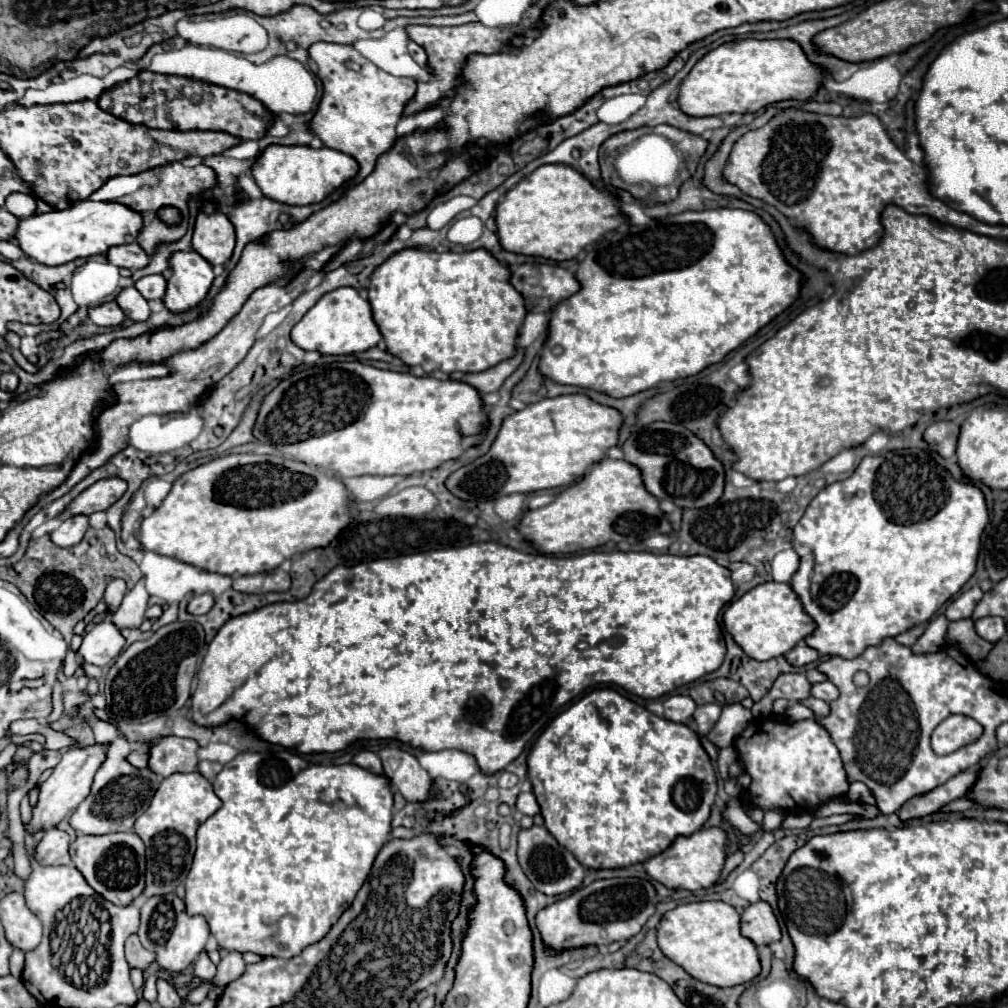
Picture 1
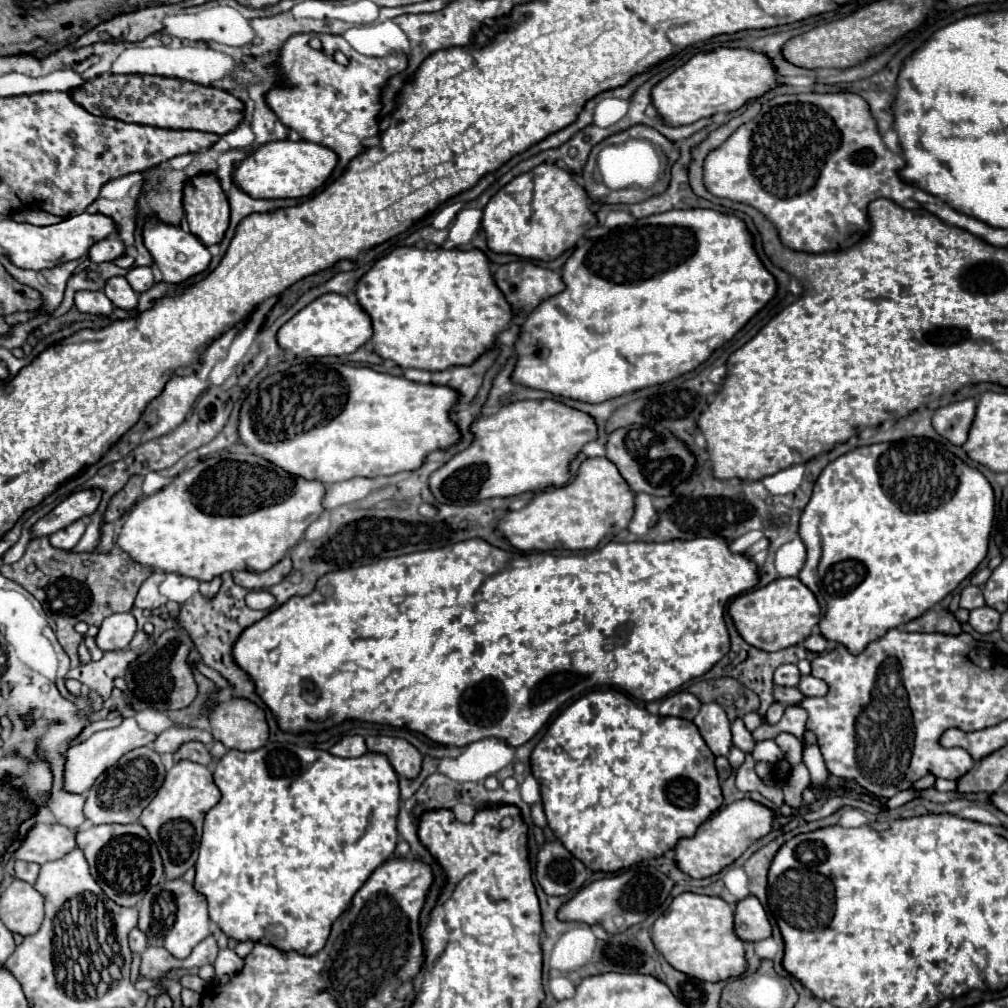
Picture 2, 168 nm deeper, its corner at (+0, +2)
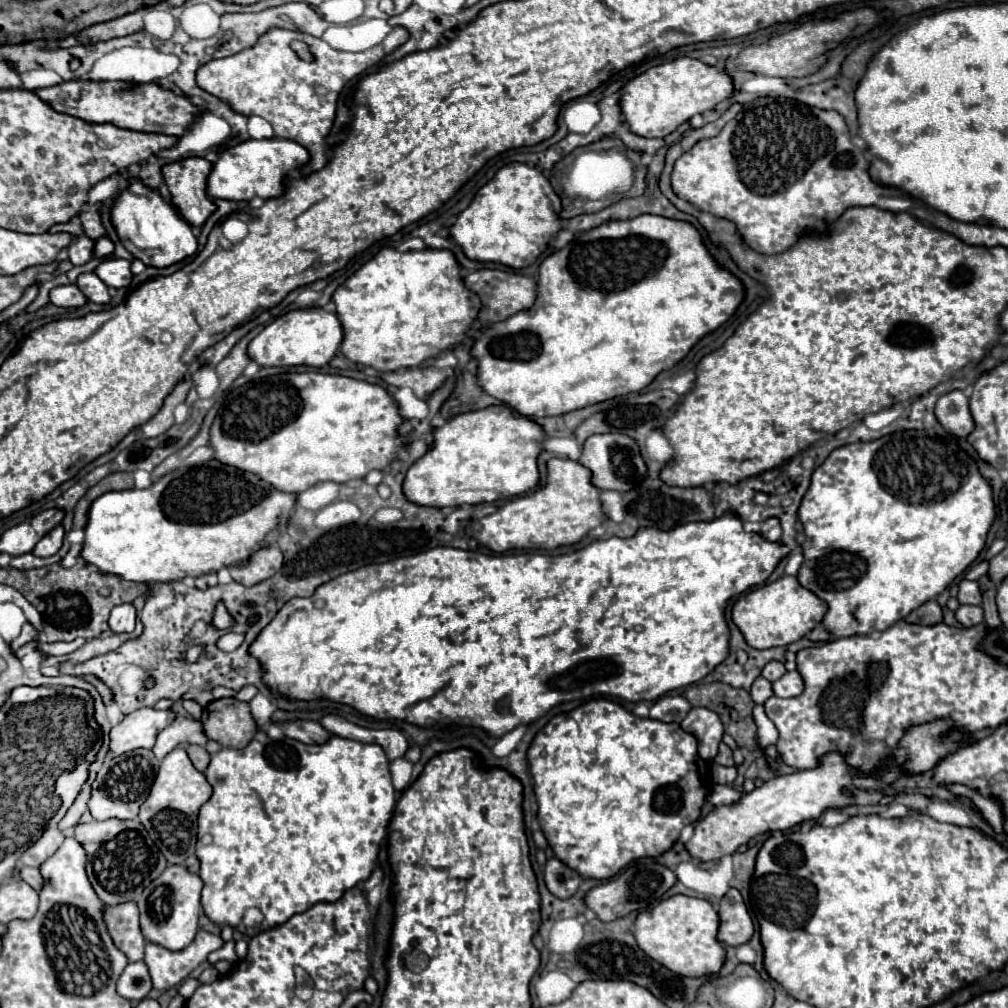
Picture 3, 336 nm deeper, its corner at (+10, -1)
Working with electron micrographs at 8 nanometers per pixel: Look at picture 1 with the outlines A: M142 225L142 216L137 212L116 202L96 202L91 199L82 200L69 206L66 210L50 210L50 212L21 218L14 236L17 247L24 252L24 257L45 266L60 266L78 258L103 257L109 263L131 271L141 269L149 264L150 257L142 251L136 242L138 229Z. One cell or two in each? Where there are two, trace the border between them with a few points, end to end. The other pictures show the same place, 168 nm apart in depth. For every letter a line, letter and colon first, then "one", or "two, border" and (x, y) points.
A: two, border (135, 241), (112, 245), (103, 256)

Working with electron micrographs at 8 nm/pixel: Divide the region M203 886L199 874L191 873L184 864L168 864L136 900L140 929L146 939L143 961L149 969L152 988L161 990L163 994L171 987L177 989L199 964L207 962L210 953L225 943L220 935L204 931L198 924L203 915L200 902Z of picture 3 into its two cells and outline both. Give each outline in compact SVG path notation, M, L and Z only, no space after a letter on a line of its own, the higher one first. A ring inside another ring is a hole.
M168 864L165 871L143 889L136 904L140 911L140 929L146 941L170 951L180 951L191 944L203 915L201 892L204 883L198 873L191 873L184 864Z
M198 928L191 944L180 951L170 951L152 941L146 941L143 961L149 969L152 988L161 990L163 994L171 987L177 989L199 964L207 962L210 953L223 947L223 943L225 941L220 935L201 928Z

